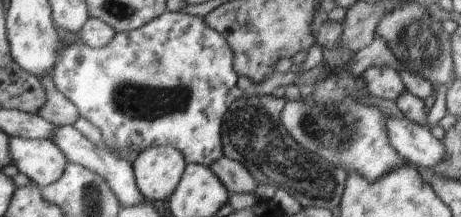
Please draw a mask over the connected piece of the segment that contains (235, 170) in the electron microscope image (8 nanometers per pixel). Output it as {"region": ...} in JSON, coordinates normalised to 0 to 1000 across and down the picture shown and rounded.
{"region":[[[482,714],[464,756],[451,765],[499,889],[547,894],[555,843],[544,793],[525,756]]]}

